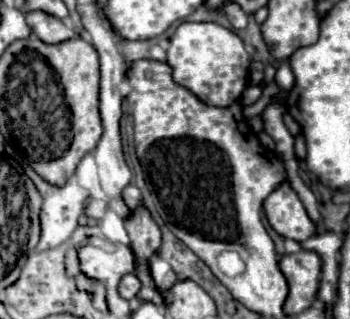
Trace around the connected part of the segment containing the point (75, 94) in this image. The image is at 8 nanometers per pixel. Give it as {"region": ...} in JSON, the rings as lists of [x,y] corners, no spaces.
{"region":[[[30,36],[24,48],[32,48],[40,52],[40,56],[44,56],[48,64],[56,70],[56,74],[60,76],[60,84],[64,88],[66,102],[72,108],[72,144],[68,146],[68,152],[64,152],[64,156],[52,156],[52,160],[44,160],[44,156],[38,156],[38,162],[34,162],[36,166],[32,166],[38,176],[44,176],[44,180],[48,180],[50,184],[60,186],[60,184],[66,184],[66,180],[74,174],[78,162],[96,148],[102,136],[102,122],[100,122],[100,112],[98,112],[98,80],[100,80],[98,54],[80,36],[66,40],[62,44],[44,44],[38,38],[32,40]]]}

